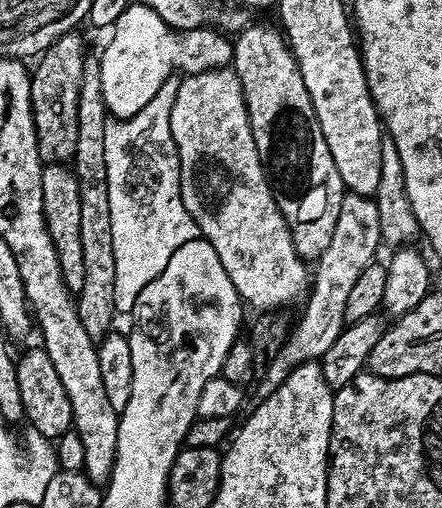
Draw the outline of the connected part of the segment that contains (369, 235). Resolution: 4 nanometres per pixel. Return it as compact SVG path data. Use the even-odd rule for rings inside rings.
M344 194L341 213L337 213L337 225L333 225L333 237L325 248L325 253L321 253L313 267L313 282L305 299L307 308L304 309L299 324L290 328L277 357L266 364L267 372L264 375L262 372L257 383L260 396L266 397L274 393L293 368L302 363L322 360L325 349L329 349L329 345L333 345L333 341L337 341L337 337L343 332L345 305L349 301L349 293L353 293L357 277L361 277L370 263L376 262L378 255L375 254L382 243L381 220L374 198L369 195Z

